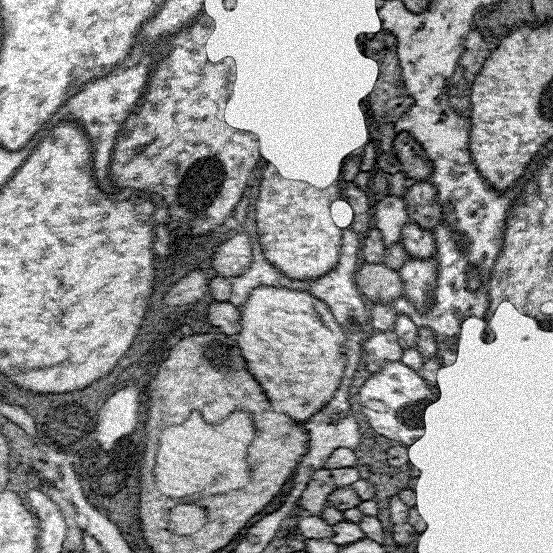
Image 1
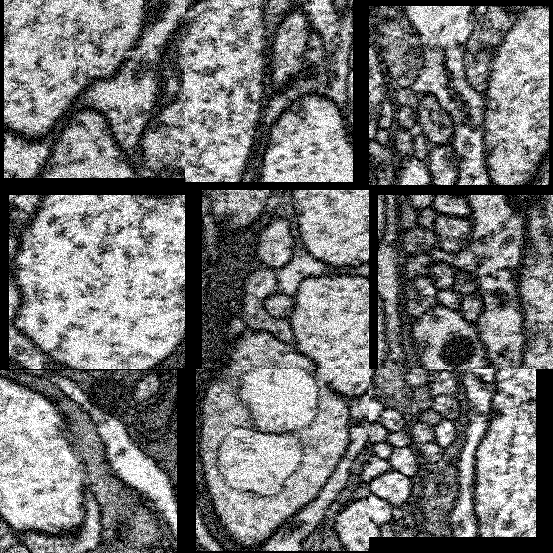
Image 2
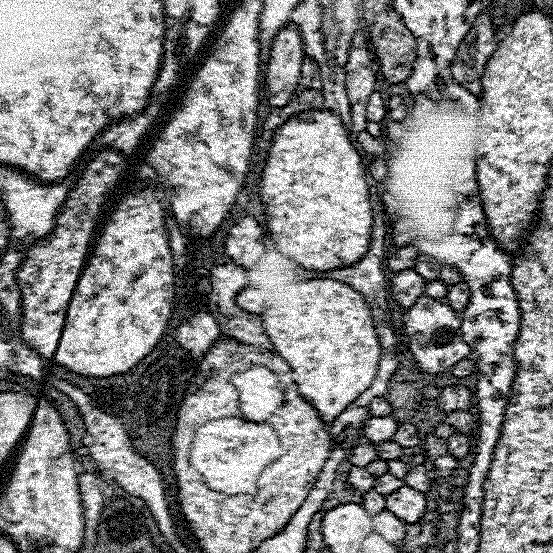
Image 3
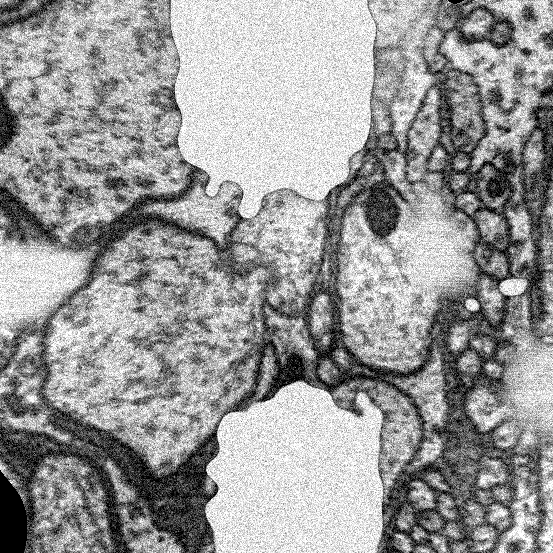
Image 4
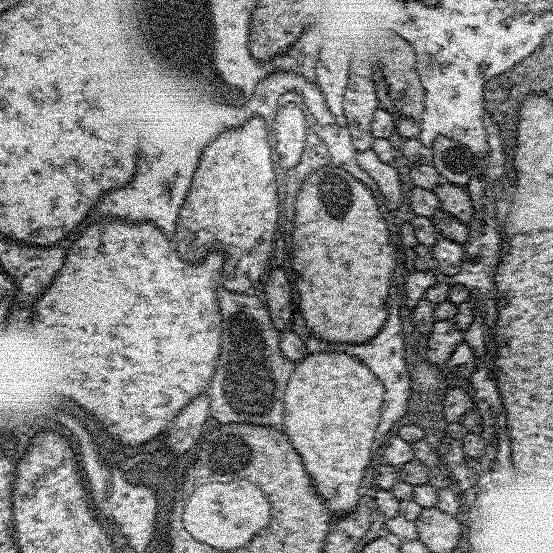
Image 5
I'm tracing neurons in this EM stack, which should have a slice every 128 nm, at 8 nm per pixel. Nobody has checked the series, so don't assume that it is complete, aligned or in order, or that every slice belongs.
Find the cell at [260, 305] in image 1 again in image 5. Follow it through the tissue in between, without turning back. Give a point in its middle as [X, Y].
[333, 405]

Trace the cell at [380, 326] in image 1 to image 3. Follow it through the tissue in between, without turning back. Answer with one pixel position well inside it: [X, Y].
[406, 258]

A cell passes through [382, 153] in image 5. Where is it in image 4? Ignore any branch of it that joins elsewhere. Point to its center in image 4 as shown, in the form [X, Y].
[434, 180]

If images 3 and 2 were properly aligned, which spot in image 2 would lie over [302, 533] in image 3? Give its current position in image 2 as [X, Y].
[320, 533]

